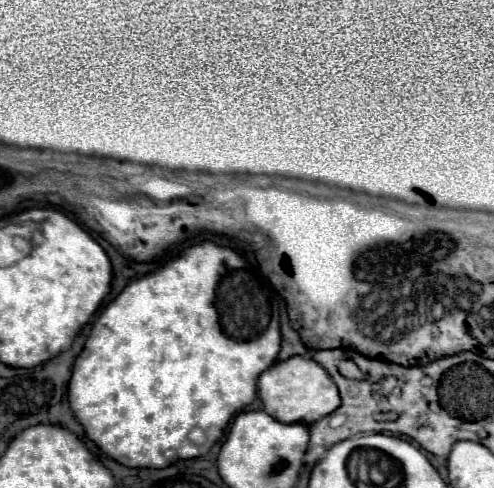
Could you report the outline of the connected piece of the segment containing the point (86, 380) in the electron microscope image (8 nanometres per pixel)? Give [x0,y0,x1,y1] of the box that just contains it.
[67,242,280,468]

